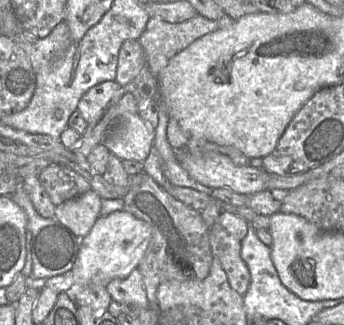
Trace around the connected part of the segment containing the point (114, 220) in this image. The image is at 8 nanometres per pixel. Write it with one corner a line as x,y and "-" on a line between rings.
126,210
115,211
107,216
99,216
91,231
83,238
79,254
73,268
62,275
48,279
33,280
27,278
27,288
37,288
40,291
44,286
50,287
57,292
67,292
74,284
105,286
113,279
123,279
138,268
151,240
151,227
143,220
136,218

